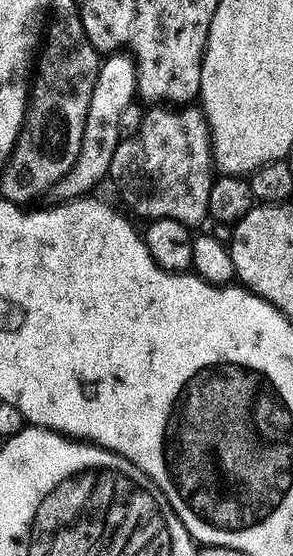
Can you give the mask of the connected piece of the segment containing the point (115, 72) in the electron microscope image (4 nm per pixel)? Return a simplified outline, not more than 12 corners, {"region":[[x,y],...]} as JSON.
{"region":[[109,55],[86,110],[76,165],[57,201],[108,176],[118,121],[137,96],[135,59]]}

